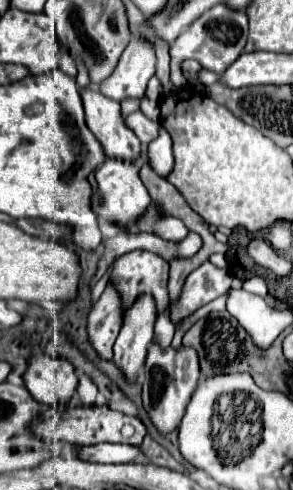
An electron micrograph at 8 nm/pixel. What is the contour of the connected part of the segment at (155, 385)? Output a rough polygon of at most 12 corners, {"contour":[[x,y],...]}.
{"contour":[[150,344],[142,402],[160,432],[180,424],[200,376],[194,348]]}

